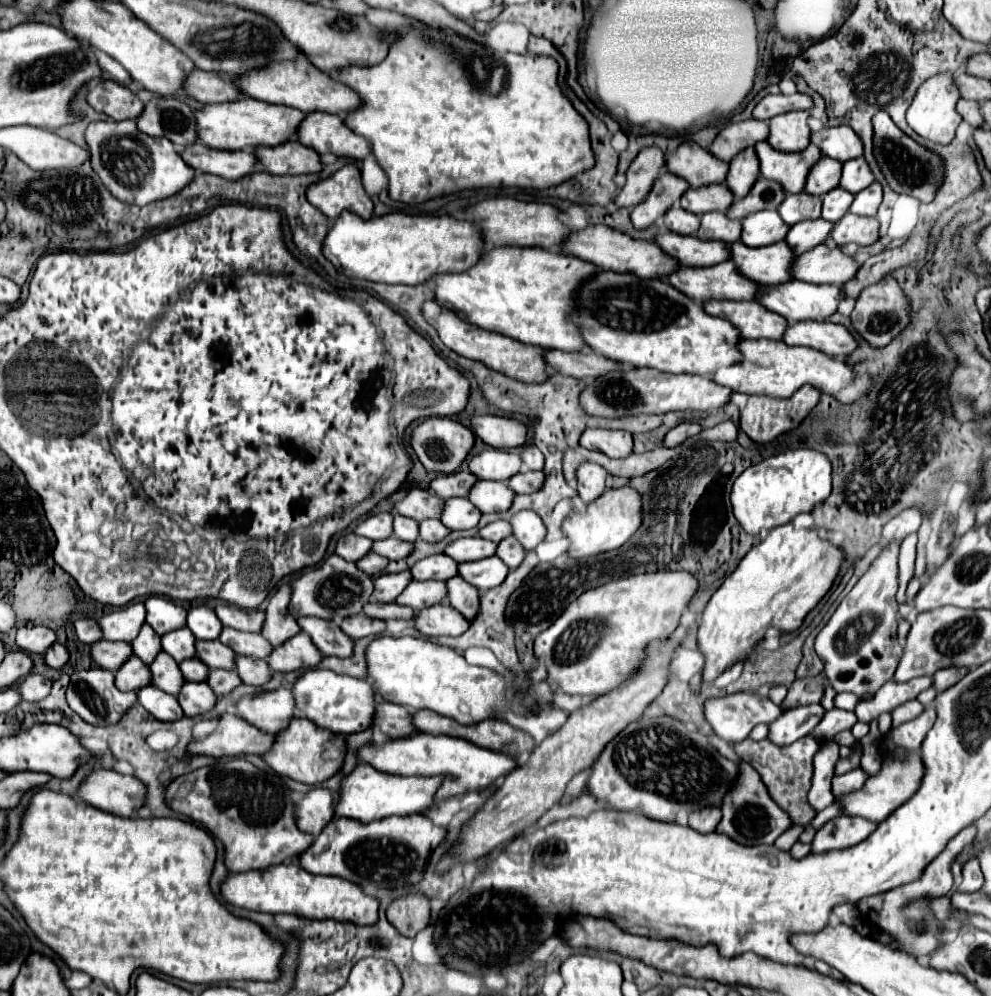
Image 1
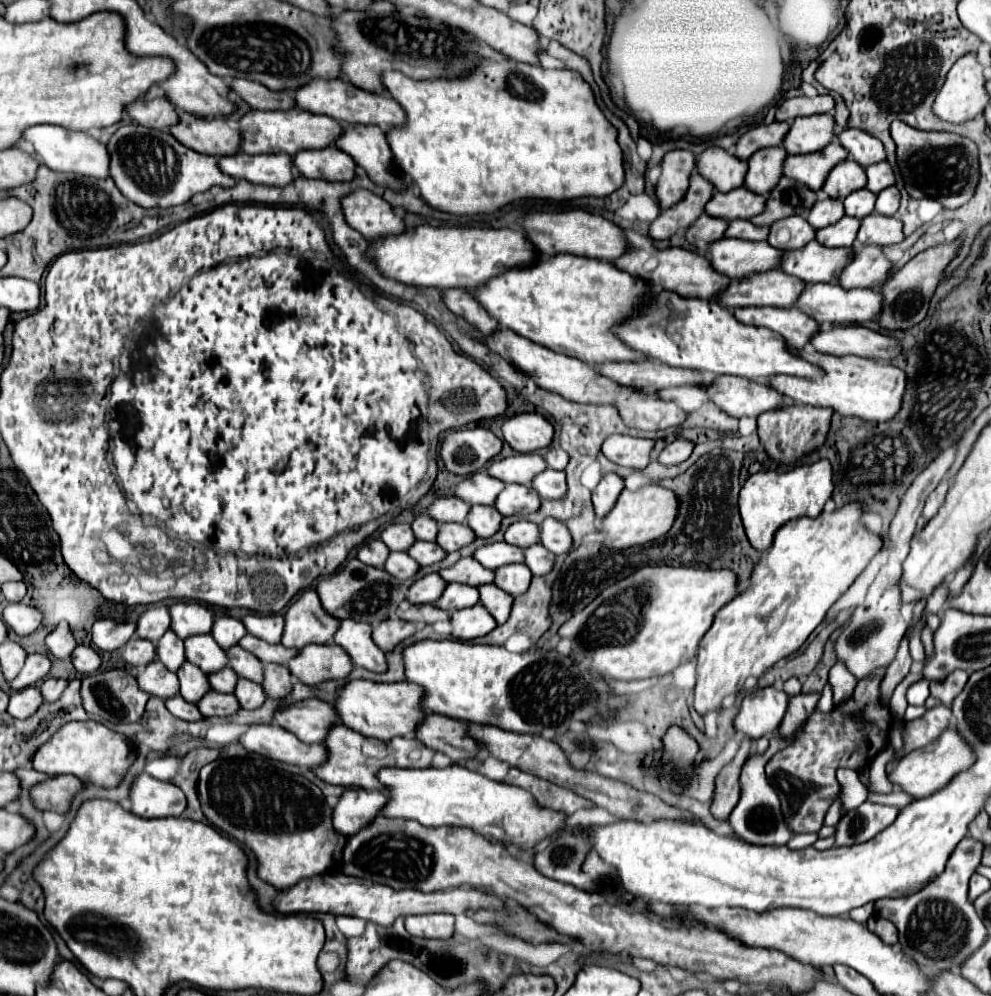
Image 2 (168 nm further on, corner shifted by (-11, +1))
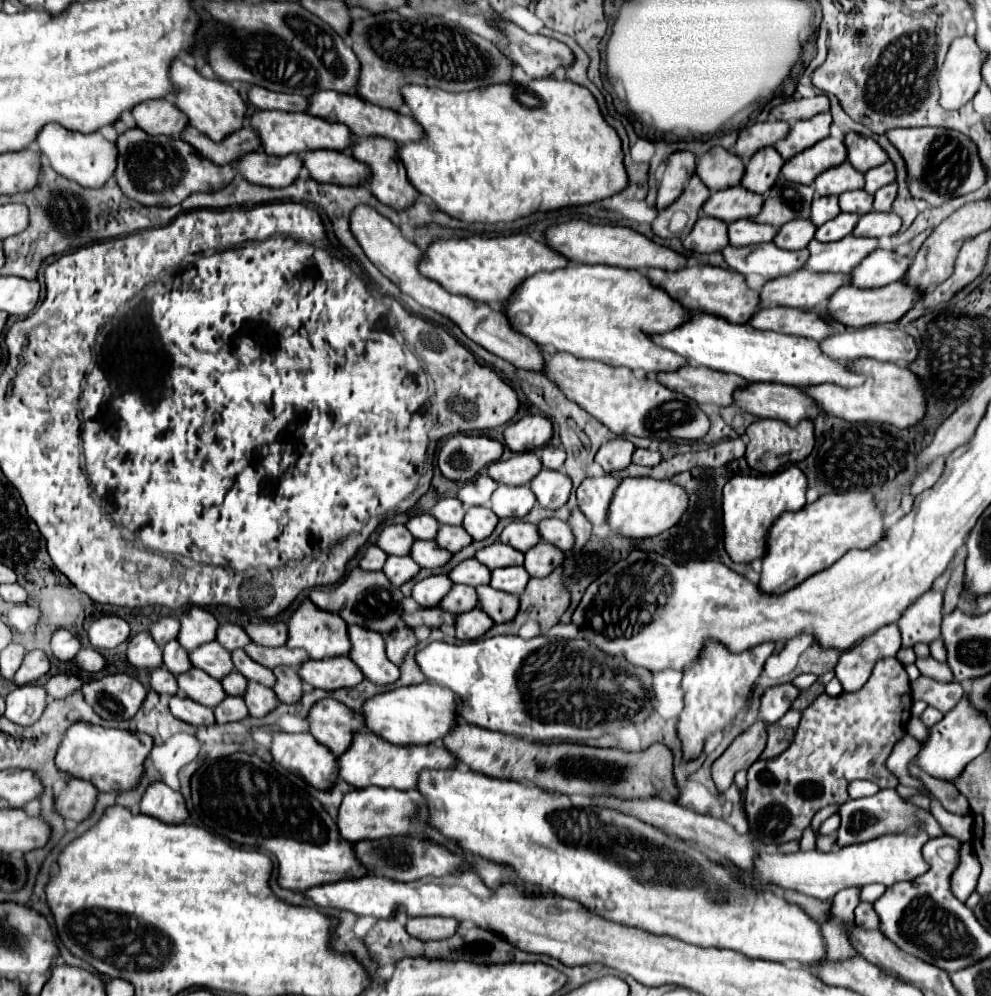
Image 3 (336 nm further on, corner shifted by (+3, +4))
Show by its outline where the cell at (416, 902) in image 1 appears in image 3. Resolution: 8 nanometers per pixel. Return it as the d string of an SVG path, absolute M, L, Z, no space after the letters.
M428 917L428 919L408 919L406 931L416 939L448 939L458 929L456 919L448 917Z

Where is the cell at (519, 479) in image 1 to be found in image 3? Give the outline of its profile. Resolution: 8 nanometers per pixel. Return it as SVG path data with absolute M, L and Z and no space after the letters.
M542 467L542 471L530 481L530 489L534 491L542 507L560 509L562 505L566 505L570 497L572 481L562 471L552 471L552 469Z

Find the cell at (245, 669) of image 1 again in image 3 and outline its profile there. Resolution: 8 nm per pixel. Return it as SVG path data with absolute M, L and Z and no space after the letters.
M276 667L272 669L278 677L276 695L282 703L298 703L304 695L304 681L298 675L296 667Z

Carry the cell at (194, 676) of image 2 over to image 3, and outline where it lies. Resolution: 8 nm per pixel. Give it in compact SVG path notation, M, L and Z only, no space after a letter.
M192 669L188 673L178 675L178 687L182 693L186 693L196 703L212 707L212 709L218 707L226 697L226 691L220 679L214 679L200 669Z

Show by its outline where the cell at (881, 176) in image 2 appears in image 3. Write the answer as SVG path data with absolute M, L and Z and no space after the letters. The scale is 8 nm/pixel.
M886 161L884 165L874 167L874 169L870 169L870 171L866 173L866 187L864 187L864 189L866 189L870 195L874 195L880 187L890 185L890 183L894 183L894 181L896 181L894 163L892 163L892 161Z

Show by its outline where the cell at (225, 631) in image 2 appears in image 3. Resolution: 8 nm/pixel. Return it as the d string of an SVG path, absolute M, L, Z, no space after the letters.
M222 623L222 625L218 627L216 641L218 641L224 649L228 649L228 651L244 649L244 647L250 643L246 631L244 631L240 625L234 625L234 623Z

